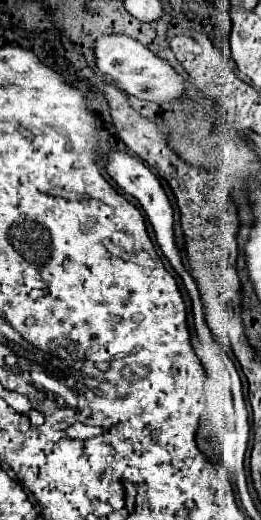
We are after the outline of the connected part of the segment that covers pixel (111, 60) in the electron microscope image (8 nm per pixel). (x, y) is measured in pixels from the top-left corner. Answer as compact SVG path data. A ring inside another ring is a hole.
M100 35L94 41L96 67L114 79L116 87L128 95L154 103L176 103L184 97L184 79L170 67L170 63L156 57L148 47L126 35Z

